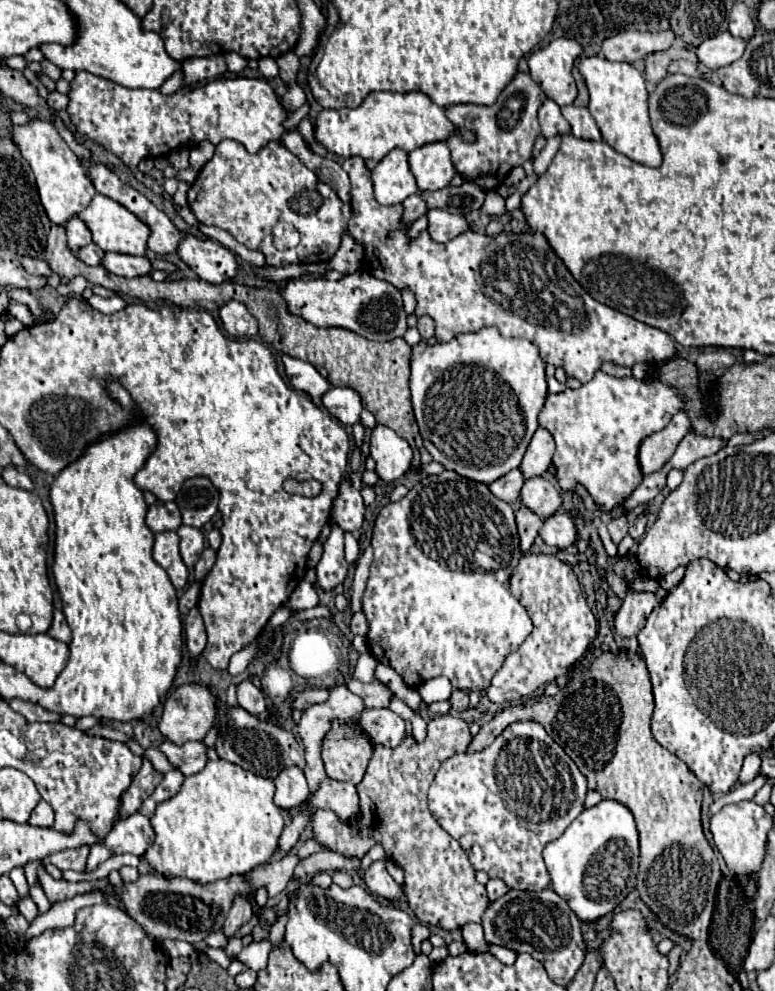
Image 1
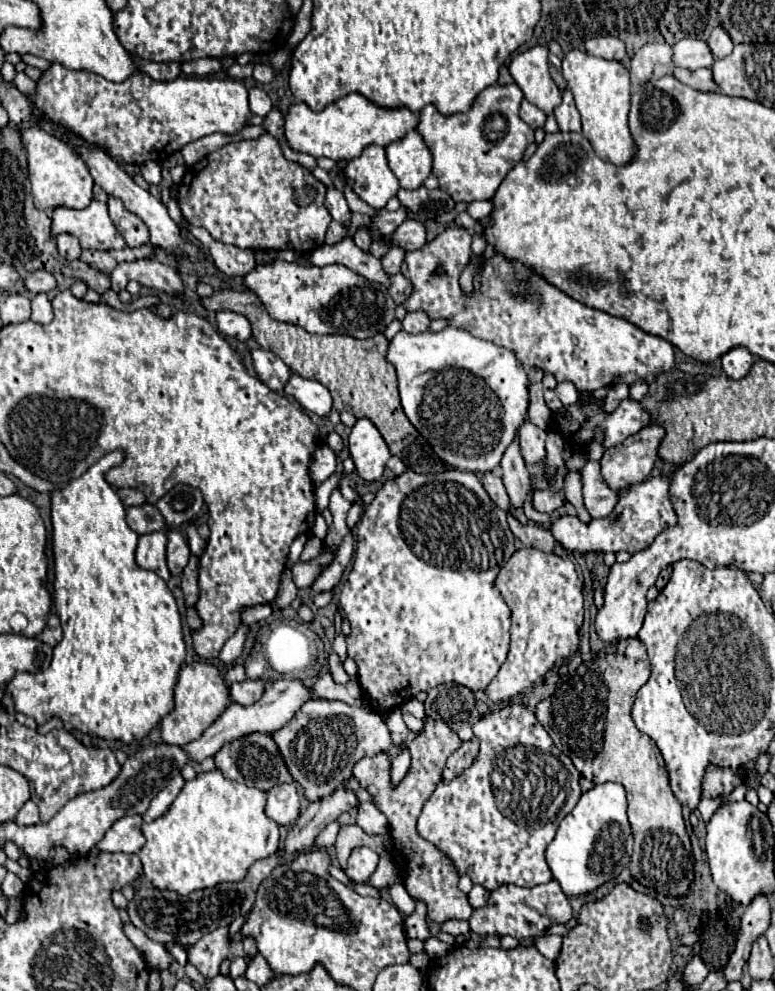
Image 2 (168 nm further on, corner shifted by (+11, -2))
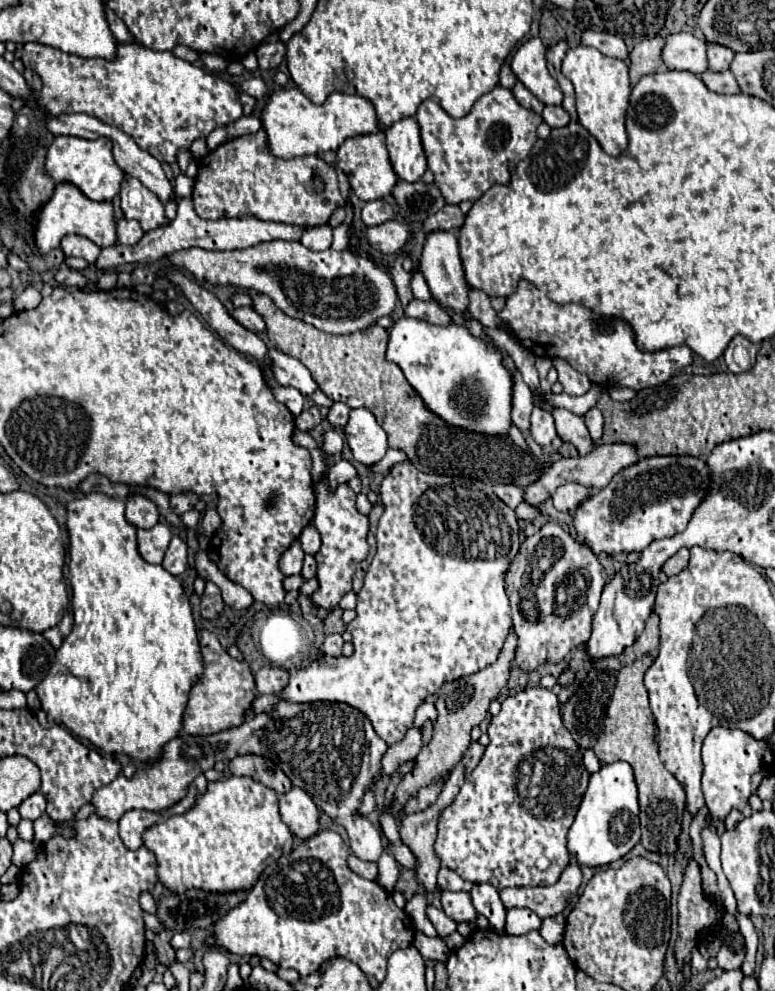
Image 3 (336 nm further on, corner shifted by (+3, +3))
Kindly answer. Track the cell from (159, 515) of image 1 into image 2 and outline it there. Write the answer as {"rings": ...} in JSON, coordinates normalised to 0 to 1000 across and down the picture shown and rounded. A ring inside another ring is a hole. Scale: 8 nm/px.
{"rings":[[[187,508],[187,510],[179,510],[179,512],[164,512],[164,528],[179,540],[213,534],[210,520],[195,508]]]}

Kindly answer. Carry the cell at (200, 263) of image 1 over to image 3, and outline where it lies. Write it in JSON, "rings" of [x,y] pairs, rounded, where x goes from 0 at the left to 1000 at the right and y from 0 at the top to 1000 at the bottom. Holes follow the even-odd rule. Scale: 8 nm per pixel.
{"rings":[[[159,178],[159,188],[156,188],[156,212],[161,220],[179,222],[182,230],[187,234],[200,232],[205,228],[221,226],[221,222],[213,218],[213,206],[195,196],[177,180],[166,184],[169,178]]]}

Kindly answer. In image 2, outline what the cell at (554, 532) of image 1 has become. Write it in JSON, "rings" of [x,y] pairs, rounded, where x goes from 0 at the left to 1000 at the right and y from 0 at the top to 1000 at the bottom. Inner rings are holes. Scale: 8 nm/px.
{"rings":[[[863,479],[837,481],[830,487],[812,489],[809,493],[796,495],[796,510],[783,522],[763,524],[763,528],[757,530],[750,528],[747,522],[737,522],[737,520],[721,522],[711,530],[711,538],[732,556],[747,556],[747,558],[796,558],[796,556],[822,558],[822,556],[830,556],[843,548],[843,544],[855,534],[868,532],[874,528],[874,520],[863,504],[863,491],[866,491]]]}

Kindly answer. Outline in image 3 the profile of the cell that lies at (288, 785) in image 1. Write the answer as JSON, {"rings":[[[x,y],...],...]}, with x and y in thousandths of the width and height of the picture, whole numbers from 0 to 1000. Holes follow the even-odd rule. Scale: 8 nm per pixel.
{"rings":[[[378,793],[370,801],[360,803],[360,817],[363,817],[363,827],[373,834],[373,838],[394,848],[409,842],[412,831],[412,817],[399,805],[399,801],[383,793]]]}

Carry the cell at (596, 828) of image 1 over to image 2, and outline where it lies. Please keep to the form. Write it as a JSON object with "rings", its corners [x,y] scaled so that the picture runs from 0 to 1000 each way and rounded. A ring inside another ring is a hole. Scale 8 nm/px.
{"rings":[[[773,790],[755,798],[742,816],[724,828],[716,847],[706,855],[706,871],[729,903],[750,903],[794,885],[812,871],[809,804],[801,790]]]}

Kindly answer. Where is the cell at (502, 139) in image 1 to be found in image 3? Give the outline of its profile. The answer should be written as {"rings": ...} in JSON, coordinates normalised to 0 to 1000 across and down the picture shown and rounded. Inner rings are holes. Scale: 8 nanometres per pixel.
{"rings":[[[639,87],[634,93],[623,95],[613,105],[610,111],[597,119],[582,119],[561,101],[546,101],[538,111],[538,123],[543,129],[543,143],[551,155],[551,168],[561,176],[561,186],[574,198],[577,206],[592,206],[597,202],[618,202],[636,186],[654,186],[659,182],[657,172],[675,161],[685,147],[693,143],[693,127],[701,123],[698,115],[680,111],[665,103],[659,91],[649,87]]]}

